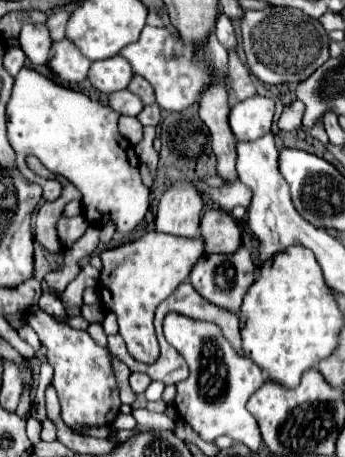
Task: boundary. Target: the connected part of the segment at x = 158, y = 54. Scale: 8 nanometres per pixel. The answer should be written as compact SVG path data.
M145 26L139 40L125 46L119 56L131 64L133 74L143 76L153 86L157 104L169 112L181 112L197 102L203 88L213 80L213 72L221 76L227 74L227 50L223 44L219 44L215 34L211 34L207 46L191 50L183 46L181 40L175 40L165 28Z

